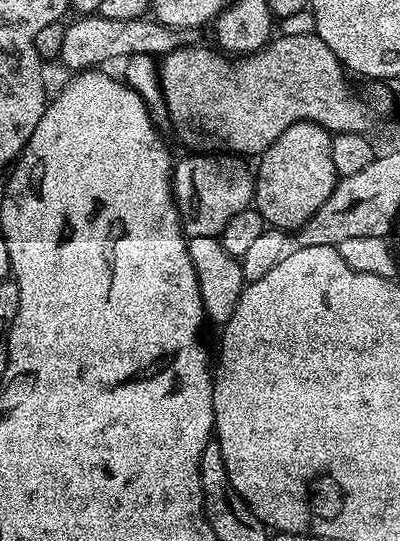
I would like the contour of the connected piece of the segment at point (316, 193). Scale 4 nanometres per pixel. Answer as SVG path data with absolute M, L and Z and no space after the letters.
M298 122L281 132L277 140L267 150L264 150L258 159L259 171L254 171L255 196L253 199L254 209L258 210L268 227L288 232L298 231L299 227L311 219L313 212L329 200L337 181L337 175L333 168L333 155L331 152L330 130L321 128L312 122Z

